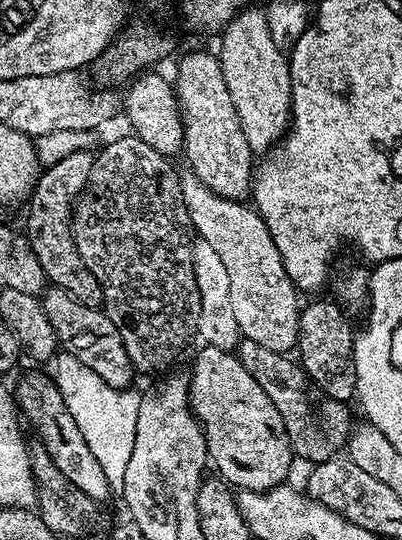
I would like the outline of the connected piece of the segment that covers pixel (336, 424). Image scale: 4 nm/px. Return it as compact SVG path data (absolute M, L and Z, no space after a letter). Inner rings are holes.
M243 338L236 348L238 360L244 365L244 369L248 369L248 373L252 373L252 377L256 377L256 381L260 381L260 385L264 389L264 393L268 393L268 397L272 397L272 405L276 405L276 409L280 409L280 417L284 417L284 425L295 436L302 435L302 447L300 443L300 451L310 458L311 464L323 463L325 459L333 459L339 454L338 451L347 446L348 440L352 434L352 422L350 423L350 407L345 403L328 399L319 398L318 416L315 417L314 423L306 424L306 414L310 411L310 399L306 396L306 387L308 388L308 379L304 374L301 366L293 358L287 357L281 351L266 351L264 345L256 345L256 341Z

